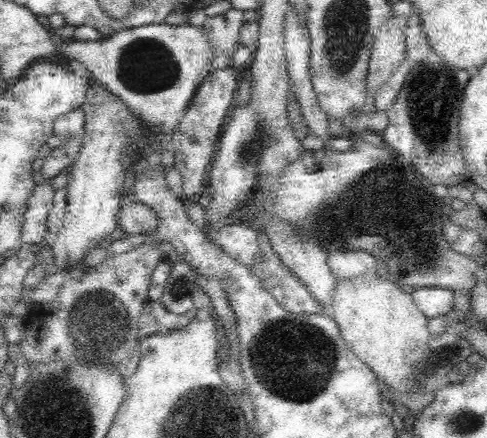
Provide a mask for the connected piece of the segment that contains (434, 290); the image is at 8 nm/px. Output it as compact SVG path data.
M424 287L410 290L415 305L425 317L436 318L452 311L453 291L440 287Z

